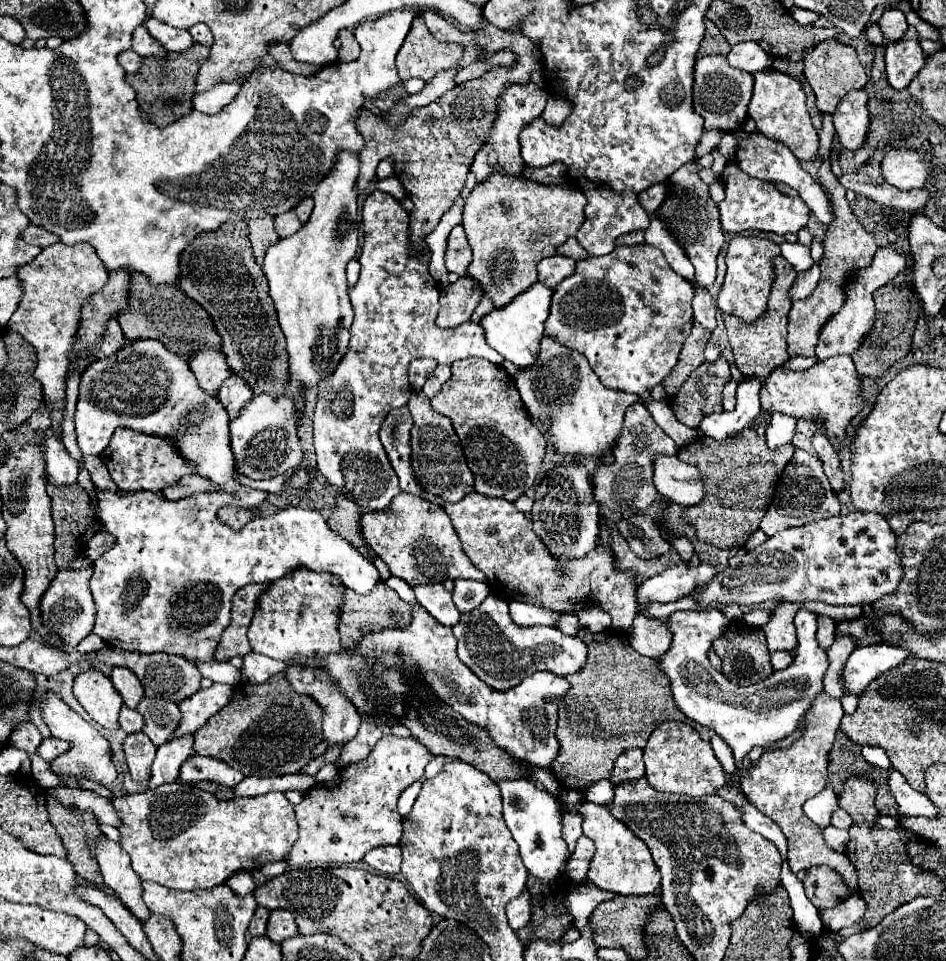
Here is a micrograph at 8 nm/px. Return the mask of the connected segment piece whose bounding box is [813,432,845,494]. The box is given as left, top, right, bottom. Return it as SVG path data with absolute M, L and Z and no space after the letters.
M817 432L813 436L813 448L825 468L825 476L829 478L831 482L831 488L835 494L843 492L845 490L845 482L843 482L843 468L841 468L841 462L837 458L837 452L833 448L833 444L827 440L827 436L823 432Z

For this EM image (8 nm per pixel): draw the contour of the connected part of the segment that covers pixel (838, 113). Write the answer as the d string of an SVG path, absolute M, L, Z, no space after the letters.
M851 90L841 98L837 110L833 112L833 124L843 148L857 150L867 134L869 112L867 112L867 92Z

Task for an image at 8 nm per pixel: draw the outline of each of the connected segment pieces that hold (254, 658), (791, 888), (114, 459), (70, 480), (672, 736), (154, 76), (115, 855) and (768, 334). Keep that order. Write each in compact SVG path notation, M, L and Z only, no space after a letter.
M247 654L243 656L243 668L241 668L241 680L243 682L249 682L249 684L265 684L267 678L275 676L277 672L281 672L285 668L283 662L277 662L277 660L271 660L267 656L261 656L261 654Z
M783 860L781 884L789 892L789 900L791 900L791 908L793 908L793 922L795 922L797 930L807 932L807 934L819 934L823 930L819 910L805 896L803 884L801 884L801 880L797 876L791 874L791 870L787 866L787 860Z
M115 430L107 450L101 454L105 466L109 468L109 474L119 490L151 490L161 492L165 486L175 484L181 476L193 474L193 464L187 464L171 446L167 440L149 438L147 434L139 434L133 430Z
M47 436L45 440L45 462L47 476L53 486L71 486L77 482L77 462L69 456L63 442L55 436Z
M663 722L659 728L655 728L643 750L643 762L649 784L659 792L699 798L717 794L717 790L727 782L727 774L715 758L709 742L703 742L699 732L691 724L683 722Z
M195 42L185 52L167 52L163 62L159 62L153 56L143 58L143 66L139 68L139 72L125 76L127 84L133 86L133 90L137 92L139 110L151 118L149 120L151 124L163 128L175 122L177 118L189 114L191 98L195 94L195 76L197 76L199 66L207 60L207 56L209 56L209 48Z
M101 836L97 842L97 862L105 886L125 904L125 908L135 918L145 922L149 918L149 910L141 898L141 878L133 872L129 854L117 842Z
M783 256L775 258L775 266L777 266L777 280L775 280L775 286L771 288L767 310L765 310L763 318L759 318L759 322L745 324L745 322L739 322L739 318L731 316L731 314L723 314L727 338L729 338L733 356L735 356L735 366L741 370L741 374L745 378L753 378L753 376L767 378L767 374L771 374L773 368L777 368L779 364L783 364L787 360L785 336L787 336L787 314L791 310L789 290L795 284L797 272L793 270L793 266L787 260L783 260Z

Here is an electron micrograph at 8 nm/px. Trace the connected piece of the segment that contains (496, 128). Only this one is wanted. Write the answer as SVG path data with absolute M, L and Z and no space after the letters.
M509 84L503 94L499 94L497 98L497 116L493 120L491 132L485 140L485 144L481 146L481 150L477 152L471 170L477 176L477 182L483 182L495 168L503 168L507 174L519 174L523 170L523 158L519 154L519 132L531 124L535 118L539 118L545 110L545 102L547 102L549 94L543 86L539 84Z

